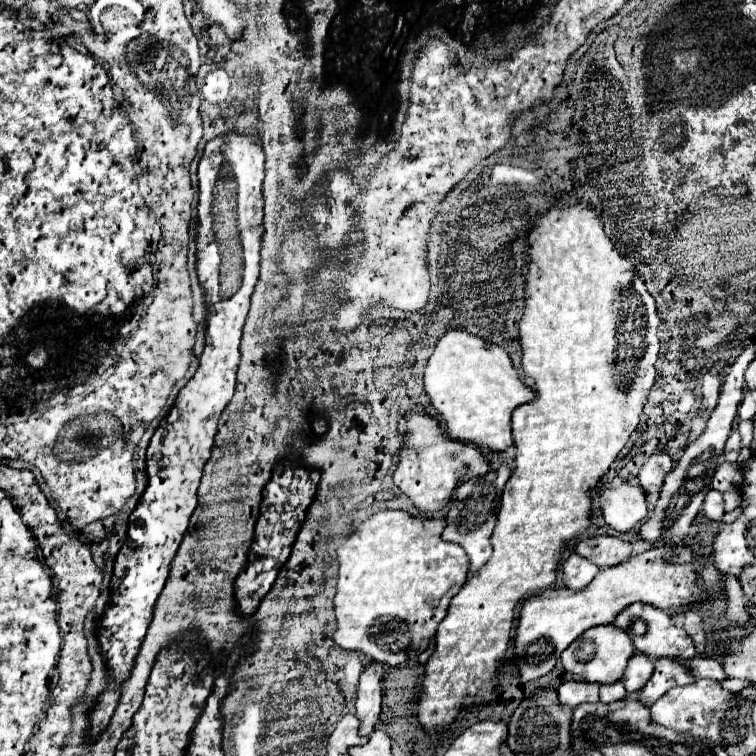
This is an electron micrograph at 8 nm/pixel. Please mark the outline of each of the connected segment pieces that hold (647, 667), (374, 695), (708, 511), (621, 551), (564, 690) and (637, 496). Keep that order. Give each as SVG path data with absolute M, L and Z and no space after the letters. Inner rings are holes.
M636 653L626 667L626 675L622 683L628 689L628 693L634 693L634 691L640 691L648 683L652 673L654 673L654 661L646 659L646 655L642 653Z
M374 661L364 669L360 677L360 689L356 697L356 717L360 719L360 735L370 735L378 723L384 673L384 665Z
M710 489L706 499L704 499L702 509L704 509L704 515L710 521L722 521L722 517L724 517L724 497L722 497L722 493Z
M592 537L576 545L576 553L598 565L600 569L626 563L632 555L632 543L624 543L620 537Z
M566 681L558 687L558 699L562 705L570 709L578 707L580 703L596 703L598 701L598 683L586 681Z
M622 485L618 489L598 487L596 493L602 497L602 513L606 523L618 533L634 529L648 515L646 493L640 485Z

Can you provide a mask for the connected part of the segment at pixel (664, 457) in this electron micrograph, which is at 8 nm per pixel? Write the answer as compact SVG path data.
M668 453L650 455L646 465L642 467L642 471L638 475L638 481L644 487L644 491L646 493L658 493L664 477L670 473L670 467L674 467L674 461Z

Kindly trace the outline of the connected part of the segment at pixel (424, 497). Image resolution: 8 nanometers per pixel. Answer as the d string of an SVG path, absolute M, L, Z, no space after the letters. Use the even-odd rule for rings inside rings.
M410 415L408 433L404 437L404 447L400 451L400 463L394 473L396 487L412 499L420 511L440 511L452 499L452 493L466 479L488 473L488 461L480 449L472 443L448 437L440 427L440 421L430 415Z

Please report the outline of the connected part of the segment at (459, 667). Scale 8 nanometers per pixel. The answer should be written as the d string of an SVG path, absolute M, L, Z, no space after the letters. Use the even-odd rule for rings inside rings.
M582 203L574 205L574 207L554 207L550 211L546 211L540 217L538 223L538 237L536 241L530 245L530 269L526 275L526 307L524 307L524 315L520 319L520 345L522 345L522 367L524 373L528 377L534 379L534 389L536 389L536 401L520 405L514 415L512 415L512 425L514 425L514 445L516 445L516 469L512 473L512 477L508 479L504 493L502 493L502 505L500 505L500 513L498 513L498 523L496 529L492 533L492 545L494 545L494 553L488 559L488 563L484 563L466 583L464 587L454 595L448 615L444 617L444 621L438 625L438 633L436 633L436 649L430 655L428 663L426 663L426 673L422 679L422 691L418 697L418 721L422 725L422 729L432 735L432 733L444 733L452 721L458 717L460 707L464 707L464 699L466 697L480 697L482 703L492 703L496 701L494 691L498 689L498 671L502 667L502 661L506 659L506 651L510 647L510 629L512 623L516 619L516 609L522 605L522 601L526 597L532 595L532 591L540 591L544 587L550 587L556 583L556 569L558 563L562 561L562 553L566 551L566 547L578 539L588 527L590 527L590 515L592 515L592 491L596 489L596 485L600 483L602 475L610 469L610 465L616 461L618 453L622 451L622 447L628 443L630 433L638 427L638 419L642 413L642 407L648 399L650 387L654 385L654 377L656 377L656 359L658 359L658 351L660 351L660 341L656 335L656 329L660 325L660 317L656 313L656 303L654 297L648 293L644 281L634 275L630 261L626 257L622 257L618 253L618 249L614 247L614 243L606 237L604 227L596 215L596 211L584 207Z

